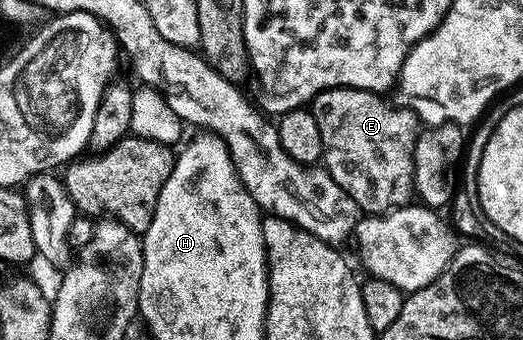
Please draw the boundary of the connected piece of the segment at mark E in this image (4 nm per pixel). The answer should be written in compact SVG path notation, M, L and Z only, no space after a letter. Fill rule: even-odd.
M333 88L317 95L321 102L311 102L311 111L322 135L323 167L331 178L355 200L362 213L382 214L408 205L415 196L413 147L419 135L416 115L412 111L403 114L403 106L399 106L399 114L385 110L380 95L375 102L329 102L331 96L327 94L333 94Z

